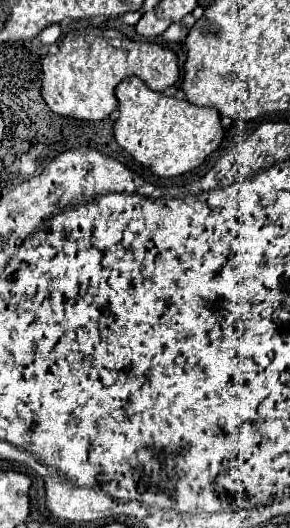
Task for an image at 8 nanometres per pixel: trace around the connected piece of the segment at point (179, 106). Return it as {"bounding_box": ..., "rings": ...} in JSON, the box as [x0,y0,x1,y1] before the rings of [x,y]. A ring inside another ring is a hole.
{"bounding_box":[114,77,224,177],"rings":[[[128,77],[116,87],[120,117],[114,123],[114,137],[138,163],[160,177],[176,177],[202,165],[218,149],[224,137],[220,113],[212,107],[198,107],[190,101],[156,93],[138,77]]]}

